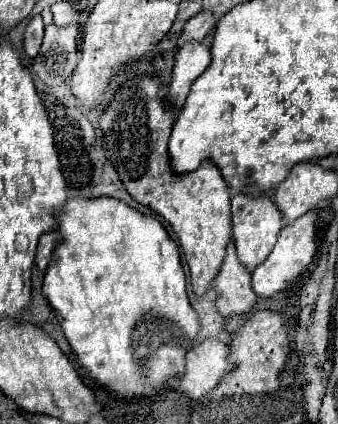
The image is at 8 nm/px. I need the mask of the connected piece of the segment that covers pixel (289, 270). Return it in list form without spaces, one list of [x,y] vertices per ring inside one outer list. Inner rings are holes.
[[[310,210],[302,218],[298,218],[292,226],[284,226],[280,230],[280,236],[278,236],[278,242],[276,242],[272,254],[266,258],[264,264],[260,264],[252,272],[252,286],[254,286],[256,296],[268,298],[276,292],[288,290],[302,276],[302,272],[312,264],[312,260],[320,248],[316,220],[318,220],[318,210]]]

